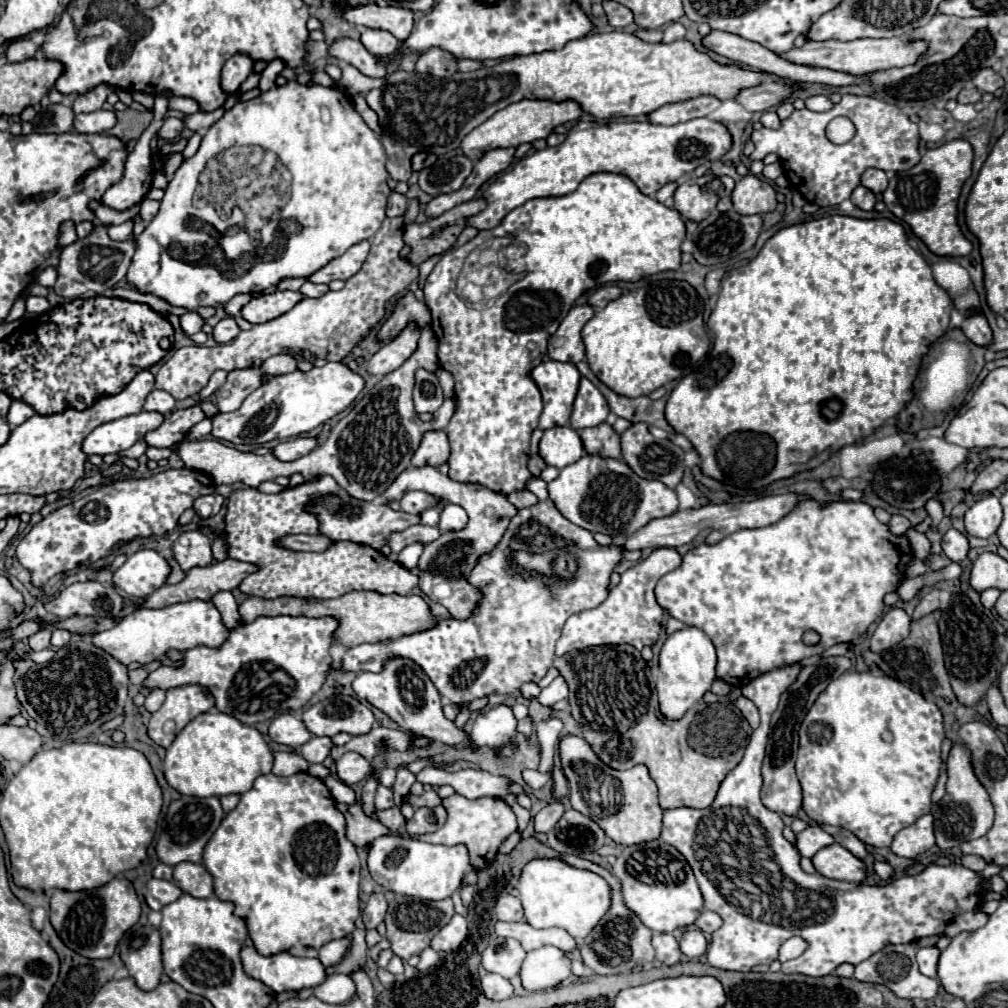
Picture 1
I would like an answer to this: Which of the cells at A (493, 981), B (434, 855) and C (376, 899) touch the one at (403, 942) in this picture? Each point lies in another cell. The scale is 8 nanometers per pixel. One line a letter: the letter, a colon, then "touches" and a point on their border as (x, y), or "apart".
A: apart
B: touches (421, 898)
C: touches (385, 913)

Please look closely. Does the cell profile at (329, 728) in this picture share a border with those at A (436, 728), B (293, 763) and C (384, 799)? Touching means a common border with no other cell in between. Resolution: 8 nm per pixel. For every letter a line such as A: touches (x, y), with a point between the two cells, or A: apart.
A: touches (361, 700)
B: apart
C: apart

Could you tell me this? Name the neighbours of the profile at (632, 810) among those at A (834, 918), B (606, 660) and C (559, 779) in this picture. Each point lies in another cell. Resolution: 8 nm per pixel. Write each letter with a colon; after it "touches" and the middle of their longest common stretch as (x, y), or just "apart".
A: touches (661, 823)
B: touches (626, 769)
C: touches (565, 777)

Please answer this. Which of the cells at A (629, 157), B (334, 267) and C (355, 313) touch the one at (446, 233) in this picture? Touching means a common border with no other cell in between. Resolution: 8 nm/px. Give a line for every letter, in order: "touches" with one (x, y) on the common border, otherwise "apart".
A: touches (479, 212)
B: apart
C: touches (407, 262)

